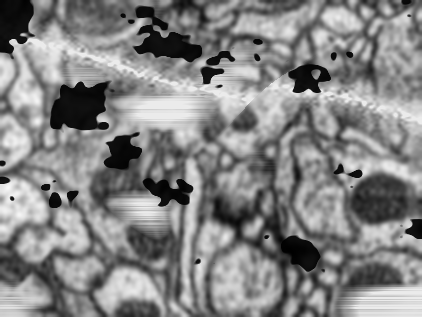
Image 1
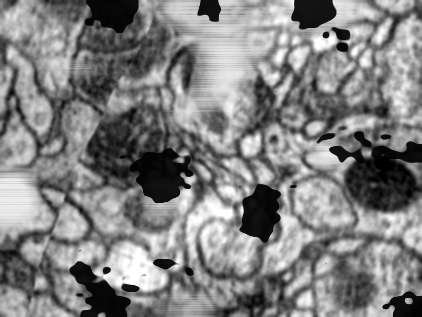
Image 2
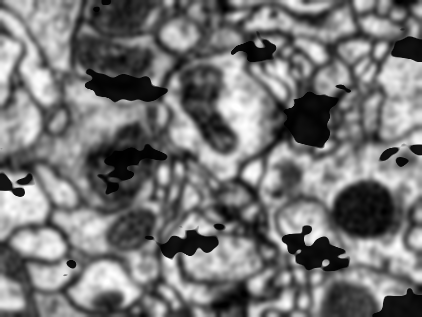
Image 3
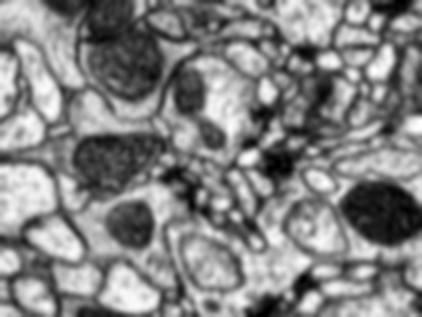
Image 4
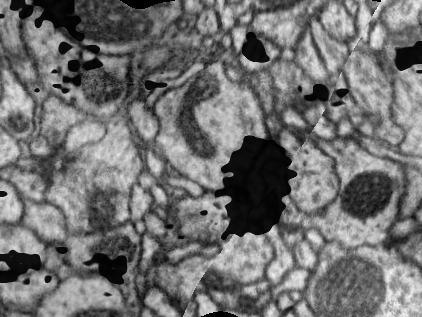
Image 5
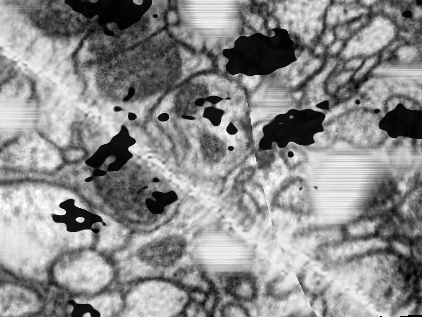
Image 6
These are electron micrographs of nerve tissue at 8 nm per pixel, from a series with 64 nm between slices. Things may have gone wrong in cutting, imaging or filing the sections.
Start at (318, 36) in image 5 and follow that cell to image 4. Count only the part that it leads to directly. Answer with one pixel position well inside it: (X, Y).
(357, 58)

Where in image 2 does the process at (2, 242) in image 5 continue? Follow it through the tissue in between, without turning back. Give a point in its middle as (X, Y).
(63, 222)

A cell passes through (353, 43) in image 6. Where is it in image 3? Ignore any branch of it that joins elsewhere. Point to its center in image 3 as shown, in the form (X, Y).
(382, 49)

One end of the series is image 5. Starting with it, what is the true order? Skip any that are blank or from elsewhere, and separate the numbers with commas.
5, 1, 3, 2, 4, 6

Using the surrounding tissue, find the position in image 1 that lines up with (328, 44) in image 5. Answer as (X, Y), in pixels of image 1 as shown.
(321, 36)

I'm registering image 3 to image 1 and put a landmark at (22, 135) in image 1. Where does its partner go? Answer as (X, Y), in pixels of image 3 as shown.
(28, 113)

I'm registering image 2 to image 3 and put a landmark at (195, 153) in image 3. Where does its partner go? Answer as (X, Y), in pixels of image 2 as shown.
(196, 132)

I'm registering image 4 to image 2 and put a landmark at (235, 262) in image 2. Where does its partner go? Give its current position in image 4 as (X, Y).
(224, 279)

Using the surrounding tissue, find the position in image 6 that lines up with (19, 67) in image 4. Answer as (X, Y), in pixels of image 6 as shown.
(29, 90)

